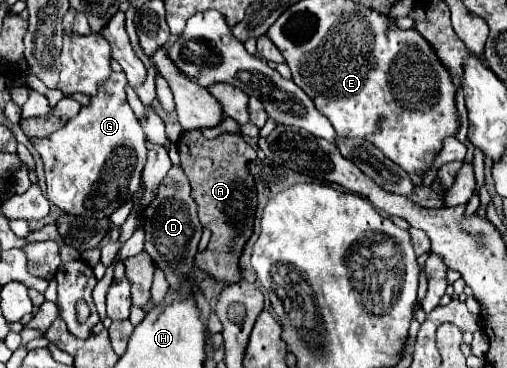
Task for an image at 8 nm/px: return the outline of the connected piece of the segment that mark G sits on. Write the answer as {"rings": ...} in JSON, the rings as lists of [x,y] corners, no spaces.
{"rings":[[[123,72],[111,74],[111,78],[99,88],[99,94],[91,98],[91,104],[87,108],[81,108],[79,114],[71,118],[63,128],[59,128],[47,138],[31,140],[45,164],[47,198],[63,212],[75,216],[97,216],[97,218],[111,216],[129,196],[133,196],[139,190],[141,170],[147,160],[147,140],[137,116],[127,104],[125,84],[127,78],[123,76]]]}

